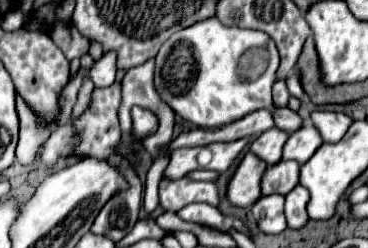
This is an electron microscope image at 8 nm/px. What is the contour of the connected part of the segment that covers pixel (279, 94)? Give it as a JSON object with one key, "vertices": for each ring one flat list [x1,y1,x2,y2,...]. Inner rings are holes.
{"vertices":[[277,81,273,85,273,107,285,107,289,101,289,93,285,87,285,81]]}

